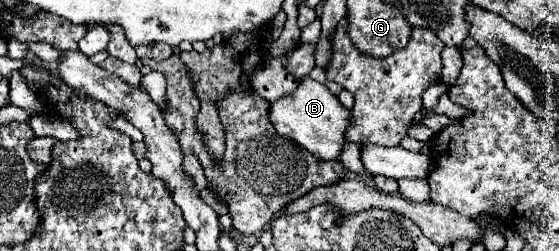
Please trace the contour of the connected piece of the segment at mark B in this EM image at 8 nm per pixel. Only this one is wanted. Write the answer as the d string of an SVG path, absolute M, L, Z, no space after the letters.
M306 76L298 80L298 86L292 94L270 102L270 122L282 136L292 138L316 158L336 160L344 144L344 130L350 122L350 112L324 84Z

